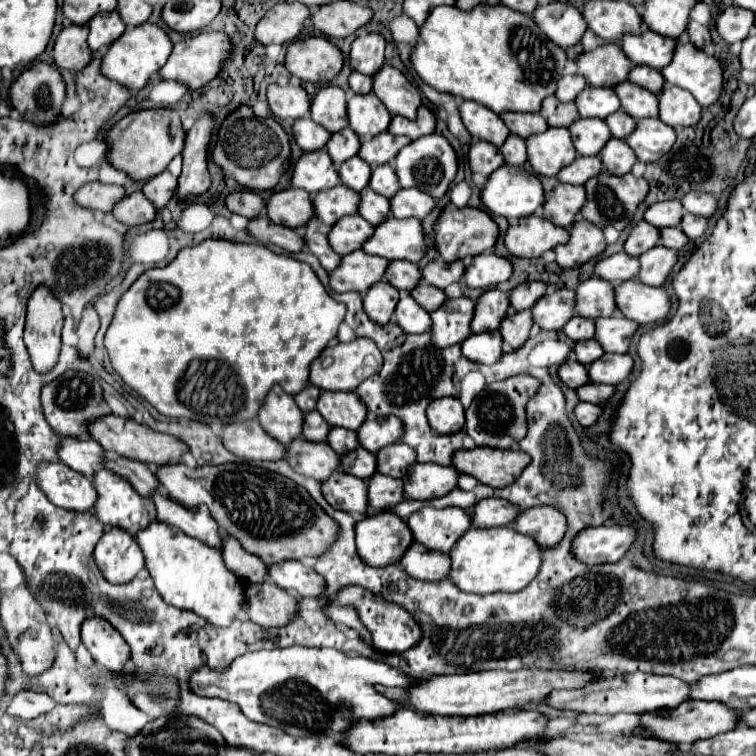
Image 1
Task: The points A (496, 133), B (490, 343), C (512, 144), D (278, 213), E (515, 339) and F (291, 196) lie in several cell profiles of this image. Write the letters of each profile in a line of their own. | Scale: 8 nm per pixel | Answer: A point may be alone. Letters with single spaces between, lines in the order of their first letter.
A
B
C
D F
E

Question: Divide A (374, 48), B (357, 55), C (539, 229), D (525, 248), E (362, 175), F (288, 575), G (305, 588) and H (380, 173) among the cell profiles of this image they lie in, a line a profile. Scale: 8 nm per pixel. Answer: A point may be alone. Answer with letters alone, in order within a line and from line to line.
A B
C D
E
F G
H

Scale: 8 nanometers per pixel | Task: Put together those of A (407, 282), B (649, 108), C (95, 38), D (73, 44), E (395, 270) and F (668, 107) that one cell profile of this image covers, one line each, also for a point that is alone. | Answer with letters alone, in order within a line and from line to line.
A E
B
C
D
F

